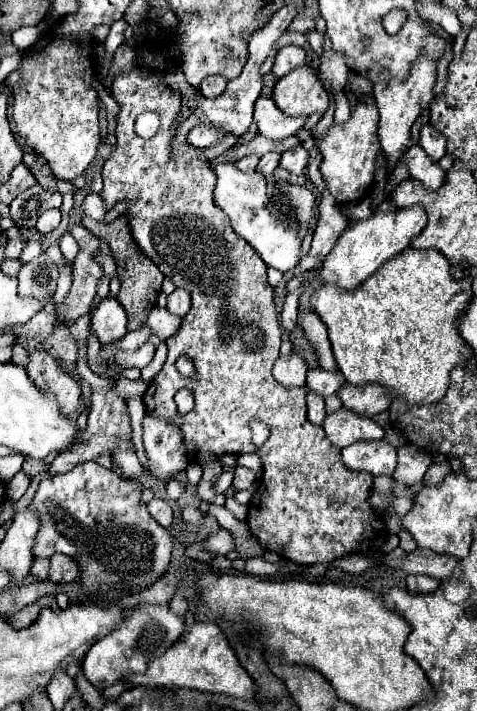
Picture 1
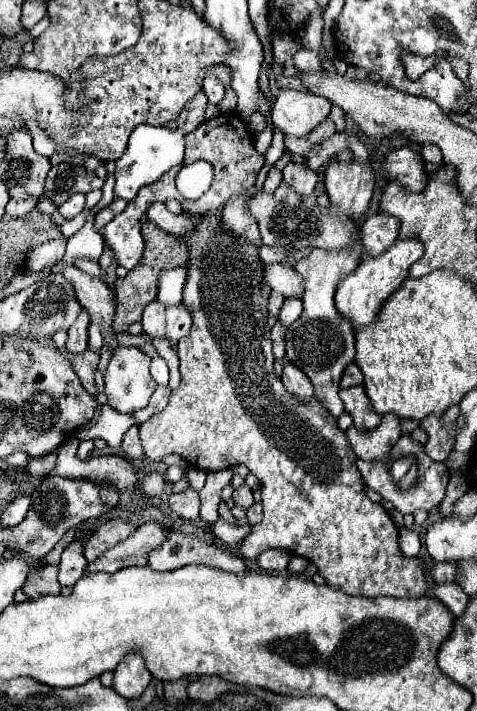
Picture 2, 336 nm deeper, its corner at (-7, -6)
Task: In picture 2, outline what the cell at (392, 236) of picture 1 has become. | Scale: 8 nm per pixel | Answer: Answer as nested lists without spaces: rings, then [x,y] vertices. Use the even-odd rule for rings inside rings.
[[[399,238],[395,240],[383,254],[365,258],[355,268],[353,274],[347,274],[335,292],[335,306],[337,310],[351,320],[353,326],[365,326],[371,324],[377,316],[381,304],[407,280],[409,268],[413,262],[417,262],[423,254],[423,244],[417,238]]]

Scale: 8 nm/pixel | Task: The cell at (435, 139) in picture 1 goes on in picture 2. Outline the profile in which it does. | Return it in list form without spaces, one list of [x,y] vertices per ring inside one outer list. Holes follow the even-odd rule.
[[[423,144],[423,148],[421,148],[421,154],[423,154],[423,158],[427,160],[427,162],[431,162],[431,164],[443,164],[443,160],[441,160],[441,150],[437,148],[437,146],[433,146],[433,144]]]

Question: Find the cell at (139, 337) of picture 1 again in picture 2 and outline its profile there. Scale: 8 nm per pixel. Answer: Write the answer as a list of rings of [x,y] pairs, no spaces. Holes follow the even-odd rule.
[[[117,348],[109,360],[107,370],[103,372],[103,380],[107,404],[123,414],[133,414],[135,410],[145,408],[157,386],[149,372],[149,356],[145,356],[139,348]]]

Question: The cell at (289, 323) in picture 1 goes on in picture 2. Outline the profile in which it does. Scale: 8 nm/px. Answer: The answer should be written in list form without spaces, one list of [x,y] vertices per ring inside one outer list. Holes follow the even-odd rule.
[[[287,298],[281,312],[279,312],[279,322],[287,328],[289,324],[293,324],[301,314],[301,300],[297,298]]]

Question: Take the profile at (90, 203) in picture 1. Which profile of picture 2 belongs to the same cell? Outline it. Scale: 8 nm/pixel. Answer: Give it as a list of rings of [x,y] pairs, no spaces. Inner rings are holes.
[[[81,310],[77,320],[69,328],[69,340],[67,340],[67,350],[69,352],[83,352],[87,350],[87,330],[89,330],[89,312]]]

